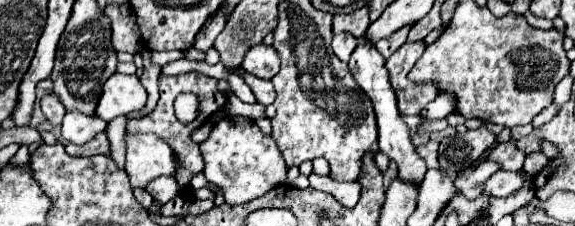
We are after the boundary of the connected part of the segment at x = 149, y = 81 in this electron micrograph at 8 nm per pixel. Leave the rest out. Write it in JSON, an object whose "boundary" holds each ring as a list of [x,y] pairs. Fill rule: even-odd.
{"boundary":[[[142,50],[140,54],[144,58],[144,74],[140,76],[140,80],[144,84],[144,88],[148,90],[148,104],[146,104],[146,108],[142,112],[132,112],[130,118],[146,116],[148,110],[152,110],[156,106],[156,102],[158,102],[158,76],[160,76],[160,66],[150,64],[150,58],[148,58],[148,52],[146,50]]]}

